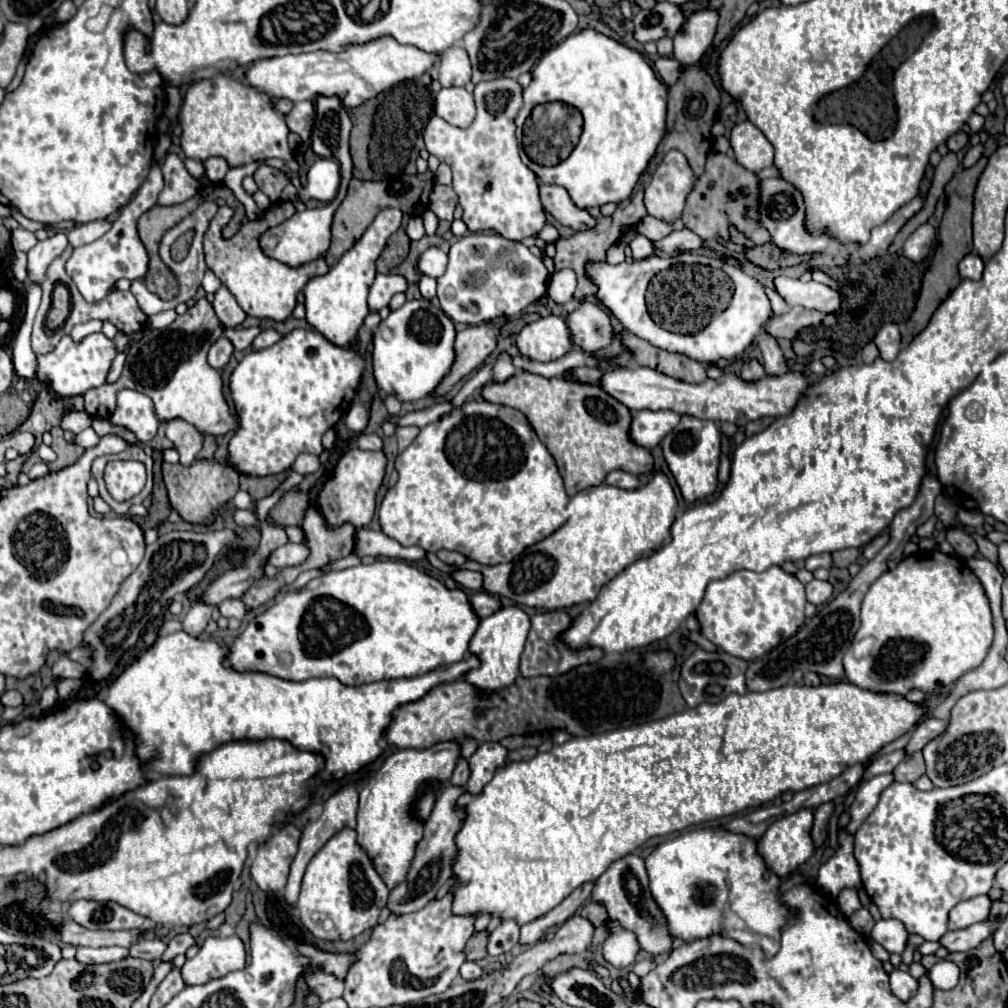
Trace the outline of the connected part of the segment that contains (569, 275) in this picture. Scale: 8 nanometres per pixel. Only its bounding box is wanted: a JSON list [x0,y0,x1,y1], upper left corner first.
[547,269,577,303]

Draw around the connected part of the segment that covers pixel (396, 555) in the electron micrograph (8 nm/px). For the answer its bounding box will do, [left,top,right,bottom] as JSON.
[355,529,425,561]

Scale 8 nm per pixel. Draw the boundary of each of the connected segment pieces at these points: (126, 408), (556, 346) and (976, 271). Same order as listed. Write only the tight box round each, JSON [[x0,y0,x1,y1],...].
[[109,389,159,443],[515,317,571,361],[959,255,983,279]]

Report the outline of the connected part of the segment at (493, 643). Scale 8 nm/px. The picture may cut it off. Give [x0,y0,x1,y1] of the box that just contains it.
[463,607,529,689]

